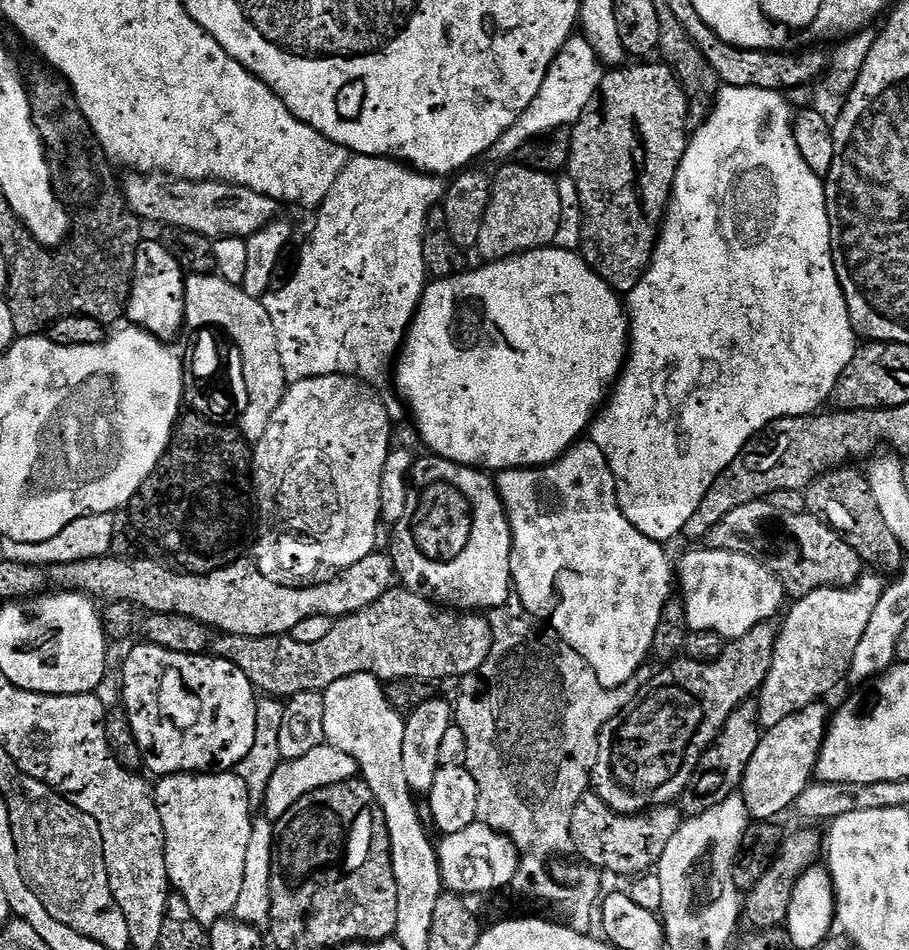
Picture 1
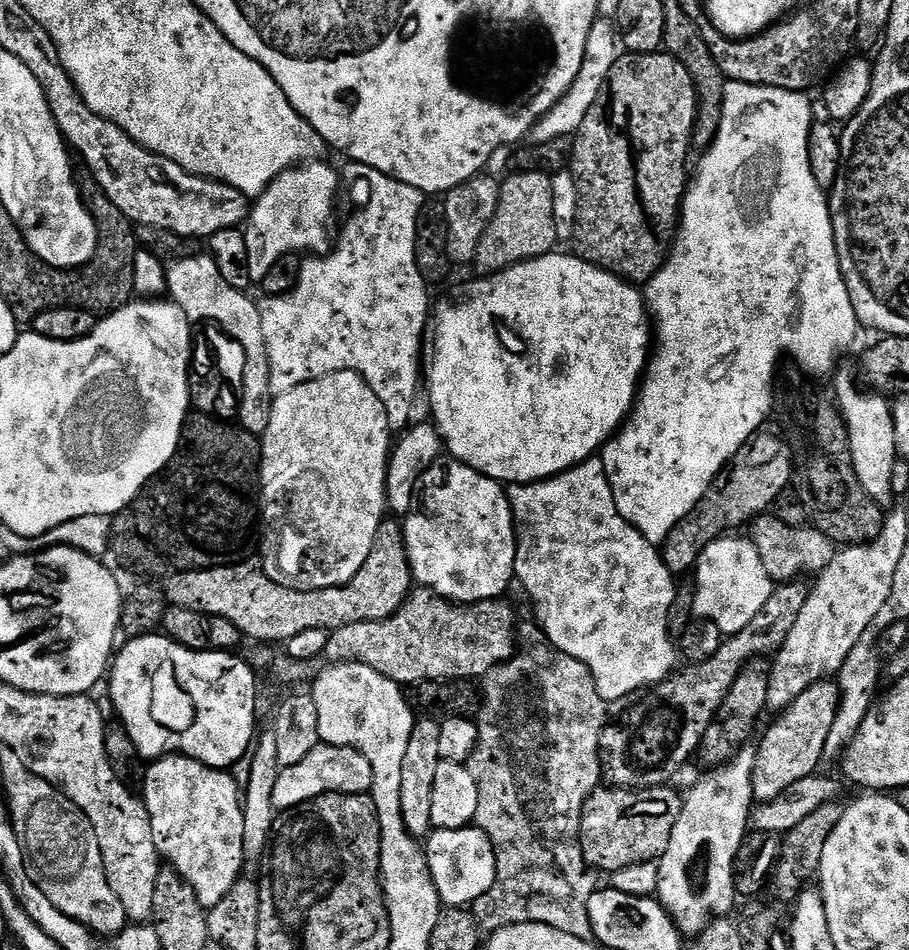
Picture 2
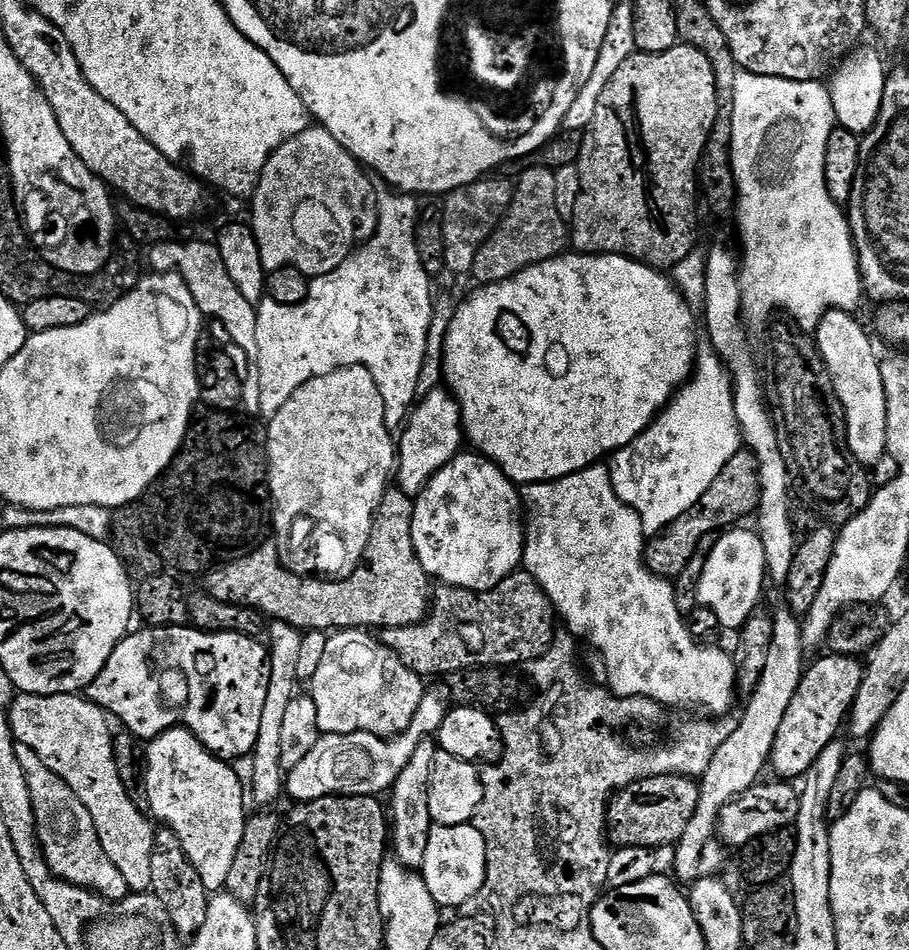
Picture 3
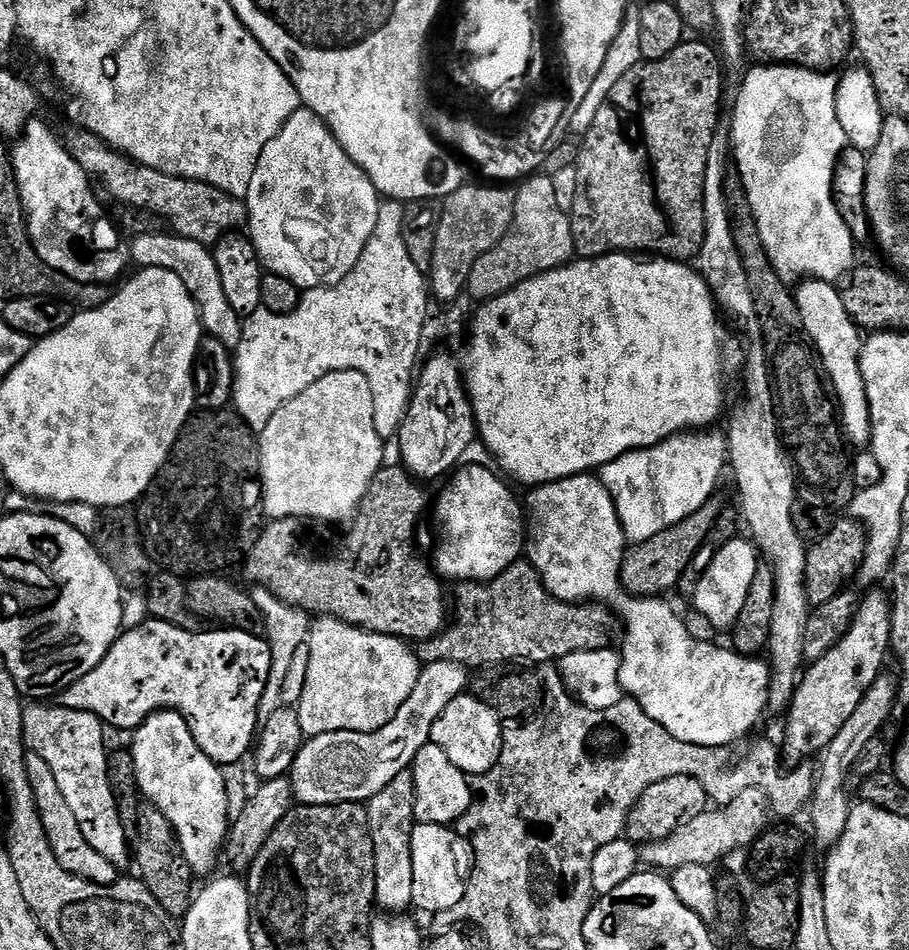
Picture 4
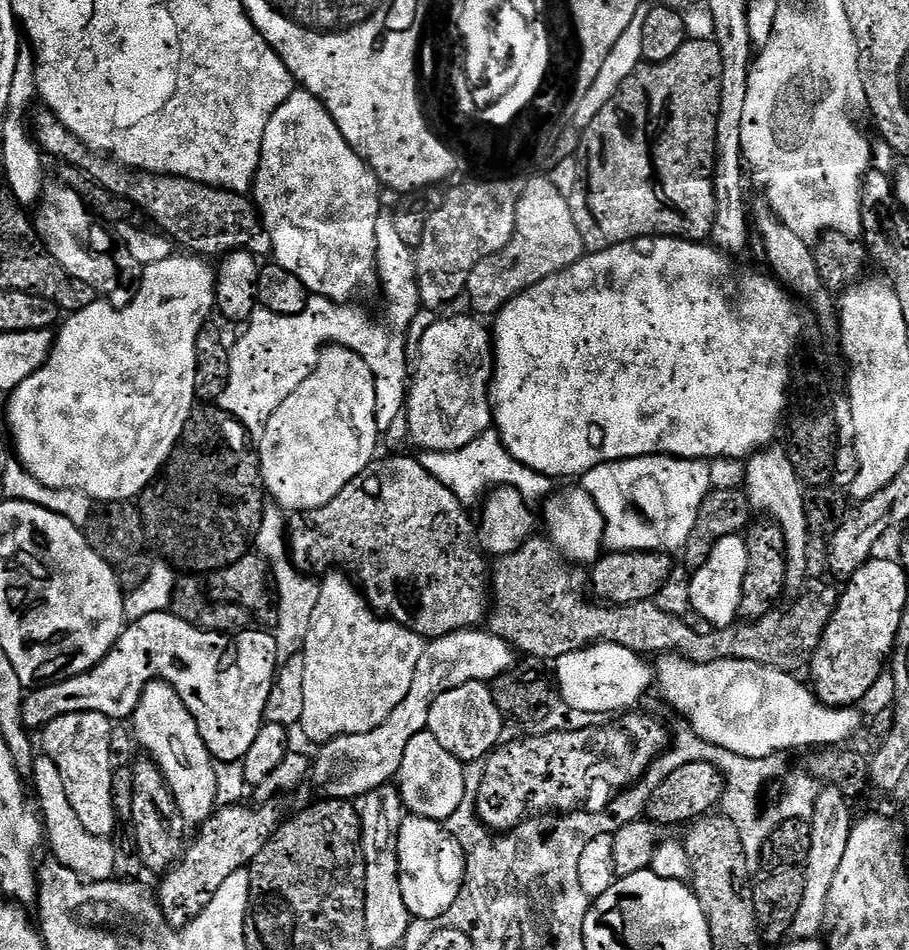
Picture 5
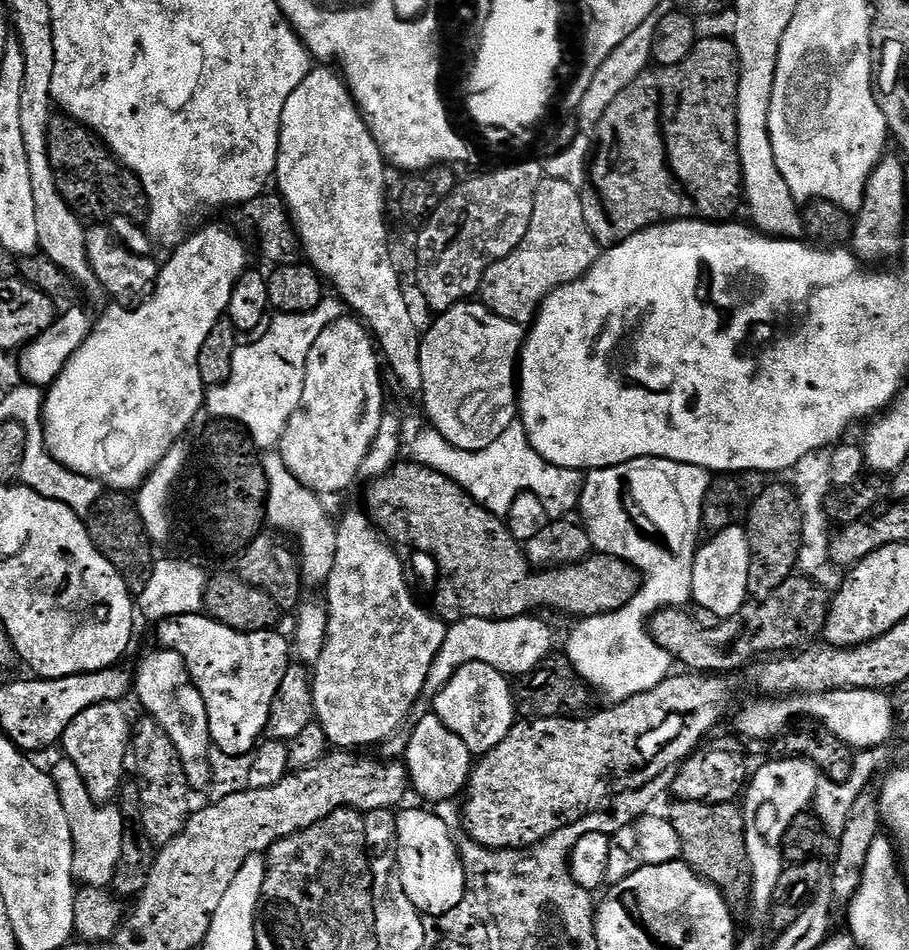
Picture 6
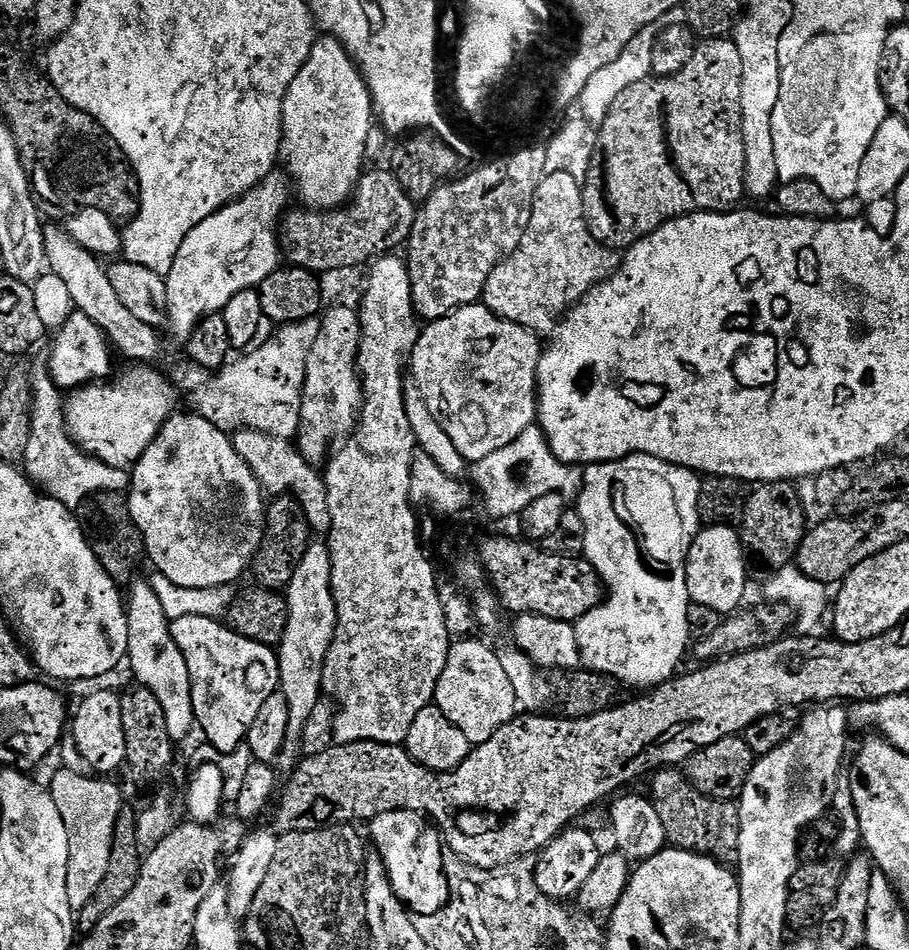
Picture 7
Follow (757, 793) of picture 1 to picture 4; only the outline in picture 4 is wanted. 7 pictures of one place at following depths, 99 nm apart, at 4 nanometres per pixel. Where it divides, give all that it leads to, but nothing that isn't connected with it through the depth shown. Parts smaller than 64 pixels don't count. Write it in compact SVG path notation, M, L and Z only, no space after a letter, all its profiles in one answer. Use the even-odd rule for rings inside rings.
M872 590L867 597L861 599L860 606L853 619L852 625L840 641L824 657L811 661L806 671L801 675L797 685L796 693L792 696L792 702L786 709L788 721L784 724L784 744L782 743L783 759L789 765L801 765L807 761L807 756L823 753L831 746L835 735L842 730L850 714L854 713L855 707L861 702L863 695L870 689L876 679L885 671L884 663L890 660L890 649L892 646L891 620L892 604L889 597Z

